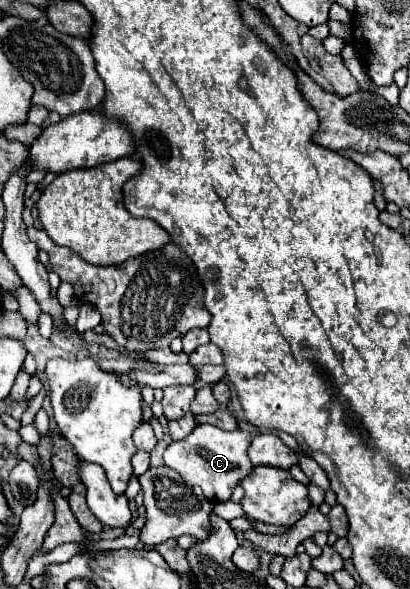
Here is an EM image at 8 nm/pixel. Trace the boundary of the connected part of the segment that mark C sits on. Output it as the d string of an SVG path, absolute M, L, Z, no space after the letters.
M196 425L196 429L182 441L170 443L164 453L164 463L180 473L186 483L200 487L204 497L212 503L228 501L234 487L252 471L252 463L246 455L250 445L250 435L246 431L222 431L212 425Z

